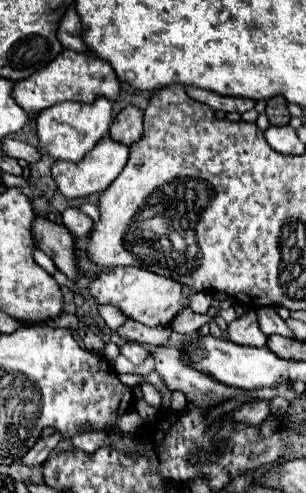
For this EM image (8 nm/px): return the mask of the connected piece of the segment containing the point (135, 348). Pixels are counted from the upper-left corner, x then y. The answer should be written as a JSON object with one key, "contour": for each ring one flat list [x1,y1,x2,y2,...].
{"contour":[[127,341,127,343,121,347,121,353,123,353,133,365,141,365,141,363,147,359,147,355,149,355,149,351,147,351,141,343,131,343,131,341]]}

